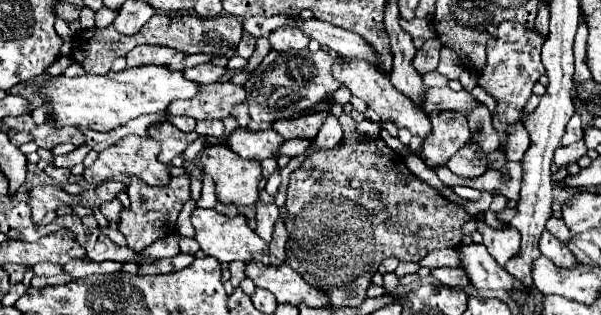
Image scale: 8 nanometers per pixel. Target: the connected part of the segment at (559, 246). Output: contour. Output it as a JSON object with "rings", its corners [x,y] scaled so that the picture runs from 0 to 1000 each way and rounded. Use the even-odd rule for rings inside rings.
{"rings":[[[903,733],[900,765],[897,765],[897,790],[907,816],[913,816],[927,848],[937,854],[953,854],[963,841],[960,816],[943,790],[940,771],[933,771],[927,752],[920,752],[913,733]]]}

